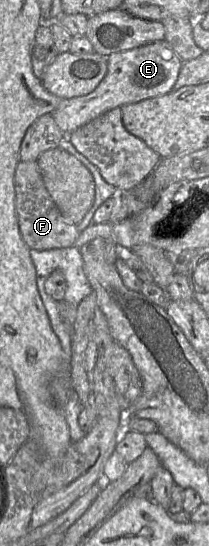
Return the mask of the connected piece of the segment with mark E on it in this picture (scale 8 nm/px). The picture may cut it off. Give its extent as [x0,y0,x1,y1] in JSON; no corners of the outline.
[50,39,183,136]

